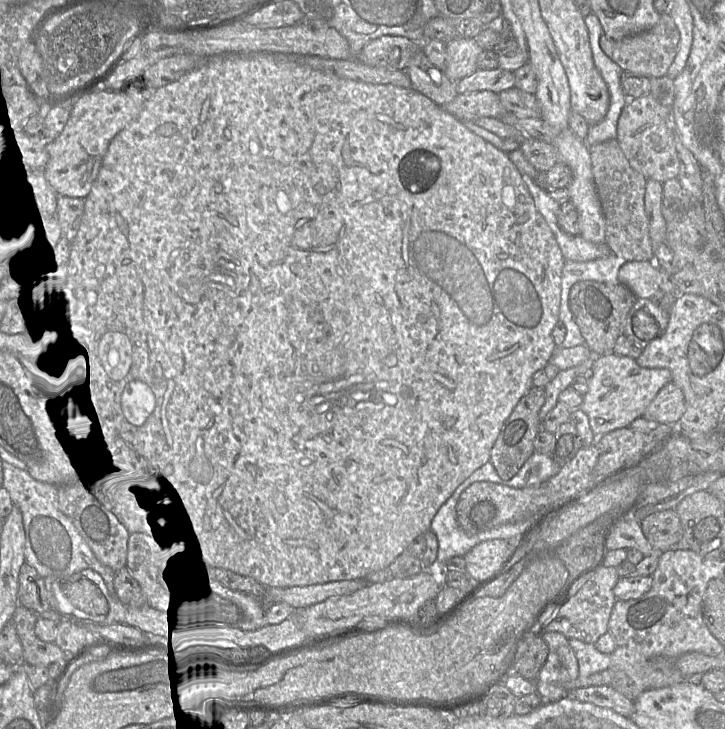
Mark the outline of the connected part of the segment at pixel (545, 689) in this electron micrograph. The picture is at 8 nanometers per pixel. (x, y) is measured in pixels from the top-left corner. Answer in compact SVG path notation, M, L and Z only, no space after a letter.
M544 631L541 636L547 643L549 653L535 681L535 690L541 695L543 703L557 702L570 695L568 684L579 677L579 666L568 638L560 632Z

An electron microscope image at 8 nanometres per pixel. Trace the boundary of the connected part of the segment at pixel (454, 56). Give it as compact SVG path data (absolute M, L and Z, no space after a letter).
M455 38L446 43L444 74L453 83L477 71L477 59L483 49L475 39Z

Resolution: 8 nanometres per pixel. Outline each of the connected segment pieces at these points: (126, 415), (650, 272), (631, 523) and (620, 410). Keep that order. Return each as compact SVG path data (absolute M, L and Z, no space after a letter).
M262 51L262 52L257 52L257 53L224 53L224 54L216 54L216 55L213 55L213 56L204 56L204 57L207 57L207 59L206 59L206 60L204 60L204 61L203 61L203 65L201 65L201 66L199 66L199 67L198 67L198 68L195 68L195 69L193 69L193 70L191 70L191 71L190 71L190 72L188 72L188 73L186 73L186 74L184 74L184 75L183 75L183 76L181 76L181 77L180 77L180 78L178 78L178 79L176 79L176 80L174 80L174 81L172 81L172 82L170 82L170 83L168 83L168 84L166 84L166 85L164 85L164 86L160 86L160 87L159 87L159 88L157 88L157 89L155 89L155 90L148 90L148 91L149 91L149 92L150 92L150 93L149 93L149 95L148 95L148 98L147 98L147 100L146 100L146 102L145 102L145 105L144 105L144 107L143 107L143 109L142 109L142 111L141 111L141 112L140 112L140 114L139 114L139 115L138 115L138 117L137 117L137 118L135 118L135 119L134 119L134 120L132 120L132 121L131 121L131 122L130 122L130 123L129 123L129 124L128 124L128 125L127 125L127 126L125 126L125 128L123 128L123 129L122 129L122 130L121 130L121 131L120 131L120 132L119 132L119 133L118 133L118 134L117 134L117 135L116 135L116 136L115 136L115 137L114 137L114 138L113 138L113 139L112 139L112 140L111 140L111 142L110 142L110 143L109 143L109 145L108 145L108 147L107 147L107 150L106 150L106 152L105 152L105 154L104 154L104 156L103 156L103 158L102 158L102 162L101 162L101 166L100 166L100 168L99 168L99 171L98 171L98 174L97 174L97 177L96 177L96 179L95 179L95 181L94 181L94 182L93 182L93 184L92 184L92 186L91 186L91 189L90 189L90 191L89 191L89 193L88 193L88 195L87 195L87 196L86 196L86 197L85 197L85 198L84 198L84 209L83 209L83 212L82 212L82 214L81 214L81 216L80 216L80 217L79 217L79 219L78 219L78 220L77 220L77 221L76 221L76 223L75 223L75 227L74 227L74 228L73 228L73 230L72 230L72 232L71 232L71 234L70 234L70 236L69 236L69 237L68 237L68 238L67 238L67 239L66 239L66 240L63 240L63 257L62 257L62 259L61 259L61 261L60 261L60 262L59 262L59 265L60 265L60 287L59 287L59 290L58 290L58 292L57 292L57 294L56 294L56 296L55 296L55 298L54 298L54 300L53 300L53 308L54 308L54 326L53 326L53 334L54 334L54 338L55 338L55 347L56 347L56 350L57 350L57 352L58 352L58 360L59 360L59 371L60 371L60 377L61 377L61 382L62 382L62 388L61 388L61 395L62 395L62 397L63 397L63 399L64 399L64 402L65 402L65 405L66 405L66 408L67 408L67 412L68 412L68 415L69 415L69 418L70 418L70 421L71 421L71 423L72 423L72 425L73 425L73 427L74 427L74 429L75 429L75 430L76 430L76 432L77 432L77 433L78 433L78 435L79 435L79 438L80 438L80 440L81 440L81 442L82 442L82 445L83 445L83 446L84 446L84 448L85 448L85 449L86 449L86 451L87 451L87 452L88 452L88 455L89 455L89 457L90 457L90 460L91 460L91 478L92 478L92 479L93 479L93 480L94 480L94 481L95 481L95 482L96 482L96 483L97 483L97 484L98 484L98 485L99 485L99 487L100 487L100 488L101 488L101 490L102 490L102 491L103 491L103 493L104 493L104 495L105 495L105 497L106 497L106 499L107 499L107 500L108 500L108 502L109 502L109 503L110 503L110 505L111 505L111 507L112 507L112 508L113 508L113 510L114 510L114 511L115 511L115 512L116 512L116 514L117 514L117 515L118 515L118 516L119 516L119 517L120 517L120 518L121 518L121 520L122 520L122 521L123 521L123 523L124 523L124 525L125 525L125 526L126 526L126 528L127 528L127 529L128 529L128 531L129 531L129 532L130 532L130 534L131 534L131 535L140 535L140 536L147 536L147 537L151 537L151 538L153 538L153 539L155 539L155 540L157 540L157 541L159 541L159 542L162 542L162 543L164 543L164 544L167 544L167 545L170 545L170 546L172 546L172 547L174 547L174 548L176 548L176 549L178 549L178 550L180 550L180 551L183 551L183 552L186 552L186 553L189 553L189 554L192 554L192 555L195 555L195 556L198 556L198 557L200 557L200 558L202 558L202 559L203 559L203 560L204 560L204 561L206 561L206 562L207 562L207 563L208 563L208 564L209 564L209 565L217 565L217 566L221 566L221 567L224 567L224 568L227 568L227 569L230 569L230 570L233 570L233 571L235 571L235 572L237 572L237 573L239 573L239 574L241 574L241 575L243 575L243 576L248 576L248 577L251 577L251 578L253 578L253 579L255 579L255 580L256 580L256 581L257 581L257 582L259 582L259 583L260 583L260 584L262 584L262 585L263 585L263 586L265 586L265 587L293 587L293 586L307 586L307 585L313 585L313 584L321 584L321 583L327 583L327 582L331 582L331 581L341 581L341 580L353 580L353 579L364 579L364 578L365 578L365 577L366 577L366 576L367 576L367 575L368 575L368 574L370 574L370 573L373 573L373 572L376 572L376 571L379 571L379 570L382 570L382 569L385 569L385 568L388 568L388 567L389 567L389 566L390 566L390 565L391 565L391 563L392 563L392 562L393 562L393 561L394 561L394 560L395 560L395 559L396 559L396 558L397 558L397 557L398 557L398 556L399 556L399 555L400 555L400 554L402 554L402 553L403 553L403 552L404 552L404 551L405 551L405 550L406 550L406 549L407 549L407 547L408 547L408 545L409 545L409 544L410 544L410 543L411 543L411 542L412 542L412 541L413 541L413 540L414 540L414 539L415 539L415 538L416 538L416 537L417 537L417 536L419 536L419 535L424 535L424 533L425 533L425 532L427 532L427 531L428 531L428 530L431 530L431 529L430 529L430 527L431 527L431 523L432 523L432 520L433 520L433 518L434 518L434 516L435 516L435 515L436 515L436 513L437 513L437 511L438 511L438 510L439 510L439 508L440 508L440 507L441 507L441 506L442 506L442 505L443 505L443 504L444 504L444 503L445 503L445 502L446 502L446 501L447 501L447 499L448 499L448 498L449 498L449 497L450 497L450 496L451 496L451 495L452 495L452 494L453 494L453 492L454 492L454 491L455 491L455 489L456 489L456 488L457 488L457 487L458 487L458 486L459 486L459 485L460 485L460 484L461 484L461 483L462 483L462 482L463 482L463 481L464 481L464 480L466 480L466 479L467 479L467 478L468 478L468 477L469 477L469 476L470 476L470 475L471 475L471 474L472 474L472 473L473 473L473 472L474 472L474 471L475 471L475 470L477 470L477 469L478 469L478 468L480 468L480 467L481 467L481 466L483 466L483 465L484 465L484 464L486 464L486 463L487 463L487 462L488 462L488 461L490 461L490 452L491 452L491 449L492 449L492 447L493 447L493 445L494 445L494 443L495 443L495 441L496 441L496 439L497 439L497 437L498 437L498 435L499 435L499 433L500 433L500 430L501 430L501 427L502 427L502 426L503 426L503 424L504 424L504 422L505 422L505 421L506 421L506 419L507 419L507 418L508 418L508 417L509 417L509 416L510 416L510 414L511 414L511 413L512 413L512 411L513 411L513 410L514 410L514 408L515 408L515 406L516 406L516 405L517 405L517 403L518 403L518 402L519 402L519 400L520 400L520 399L521 399L521 398L522 398L522 397L523 397L523 396L524 396L524 395L525 395L525 394L526 394L526 393L527 393L527 392L528 392L528 391L529 391L529 390L530 390L530 389L531 389L531 388L532 388L532 387L533 387L533 375L534 375L534 373L535 373L535 372L536 372L536 371L538 371L538 370L540 370L540 369L544 369L544 368L545 368L545 366L546 366L546 365L547 365L547 364L548 364L548 361L549 361L549 359L550 359L550 358L551 358L551 356L552 356L552 354L553 354L553 352L554 352L554 351L555 351L555 349L556 349L556 347L557 347L557 346L556 346L556 345L555 345L555 343L554 343L554 340L553 340L553 337L552 337L552 331L553 331L553 328L554 328L554 326L555 326L555 325L556 325L556 323L557 323L557 322L558 322L558 321L559 321L559 311L560 311L560 300L561 300L561 281L562 281L562 270L563 270L563 267L564 267L564 264L565 264L565 262L566 262L566 260L565 260L565 259L564 259L564 257L563 257L563 255L562 255L562 252L561 252L561 250L560 250L560 248L559 248L559 246L558 246L558 243L557 243L557 241L556 241L556 239L555 239L555 237L554 237L554 234L553 234L553 233L552 233L552 231L551 231L551 229L550 229L550 228L549 228L549 226L548 226L548 225L547 225L547 223L546 223L546 221L545 221L545 219L544 219L544 218L543 218L543 216L542 216L542 215L541 215L541 214L540 214L540 213L539 213L539 211L538 211L538 210L537 210L537 209L536 209L536 207L535 207L535 204L534 204L534 200L533 200L533 198L532 198L532 196L531 196L531 195L530 195L530 193L529 193L529 191L528 191L528 189L527 189L527 187L526 187L526 185L525 185L525 183L524 183L524 181L523 181L523 179L522 179L522 176L521 176L521 174L520 174L520 171L519 171L519 170L518 170L518 169L517 169L517 167L516 167L516 166L515 166L515 165L514 165L514 164L513 164L513 163L512 163L512 162L511 162L511 161L510 161L510 159L509 159L509 157L508 157L508 154L507 154L507 153L506 153L506 152L503 152L503 151L501 151L501 150L499 150L499 149L497 149L497 148L496 148L496 147L495 147L495 146L493 146L493 145L492 145L492 144L491 144L491 143L489 143L489 142L488 142L488 141L486 141L486 140L485 140L485 139L483 139L483 138L482 138L482 137L480 137L480 136L478 136L478 135L476 135L476 134L475 134L475 133L473 133L473 132L471 132L471 131L470 131L470 130L469 130L469 129L468 129L468 128L467 128L467 127L466 127L466 126L465 126L465 125L464 125L464 123L462 123L462 122L461 122L461 121L460 121L460 120L459 120L459 119L457 119L457 118L456 118L456 117L455 117L455 116L453 116L453 115L452 115L452 114L450 114L450 113L448 113L448 112L446 112L446 111L445 111L445 110L444 110L444 109L443 109L443 108L442 108L442 107L440 107L440 106L439 106L439 105L437 105L437 104L436 104L436 103L434 103L434 102L433 102L433 101L432 101L432 100L431 100L431 99L429 99L429 98L428 98L428 97L426 97L426 96L425 96L425 95L423 95L423 94L422 94L422 93L420 93L420 92L418 92L418 91L416 91L416 90L415 90L415 89L413 89L413 88L402 88L402 87L398 87L398 86L394 86L394 85L390 85L390 84L385 84L385 85L381 85L381 84L370 84L370 83L365 83L365 82L359 82L359 81L355 81L355 80L351 80L351 79L346 79L346 78L341 78L341 77L338 77L338 76L336 76L336 75L333 75L333 74L328 74L328 73L324 73L324 72L321 72L321 71L317 71L317 70L313 70L313 69L311 69L311 68L309 68L309 67L307 67L307 66L302 66L302 65L299 65L299 64L298 64L298 63L297 63L297 62L295 62L295 61L293 61L293 60L292 60L292 58L291 58L291 56L293 56L293 55L303 55L303 54L284 54L284 53L274 53L274 52L266 52L266 51Z
M654 261L626 262L619 269L619 282L627 286L638 298L651 299L660 290L659 267Z
M623 514L609 528L605 539L605 550L620 548L639 550L644 556L654 552L653 547L646 539L641 522L633 514Z
M606 353L594 356L592 368L588 374L588 392L580 406L588 416L595 436L603 436L616 429L629 425L643 414L657 393L671 382L672 375L666 368L643 368L628 356Z

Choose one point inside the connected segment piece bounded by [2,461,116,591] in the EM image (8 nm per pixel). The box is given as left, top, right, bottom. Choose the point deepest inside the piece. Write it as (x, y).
(53, 546)

